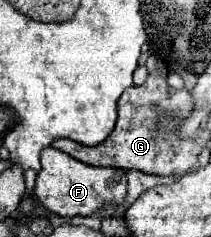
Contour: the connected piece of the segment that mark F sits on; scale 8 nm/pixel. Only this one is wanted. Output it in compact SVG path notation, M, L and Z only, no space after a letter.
M46 147L40 153L40 161L42 161L42 169L38 171L32 193L28 193L18 205L18 211L16 211L18 221L22 221L24 217L30 217L34 213L36 203L60 217L70 219L70 217L88 216L98 211L102 201L120 205L126 197L126 173L120 169L92 167L54 147Z

